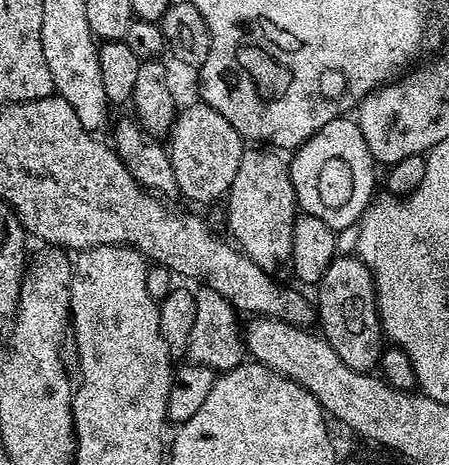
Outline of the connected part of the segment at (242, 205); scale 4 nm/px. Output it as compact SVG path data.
M266 145L247 146L240 157L235 180L232 181L230 190L224 199L227 205L226 219L231 233L234 234L233 242L260 269L271 273L278 273L285 263L287 266L291 262L294 253L294 220L300 211L290 176L290 164L285 158L281 159L278 155L281 154L277 150Z

